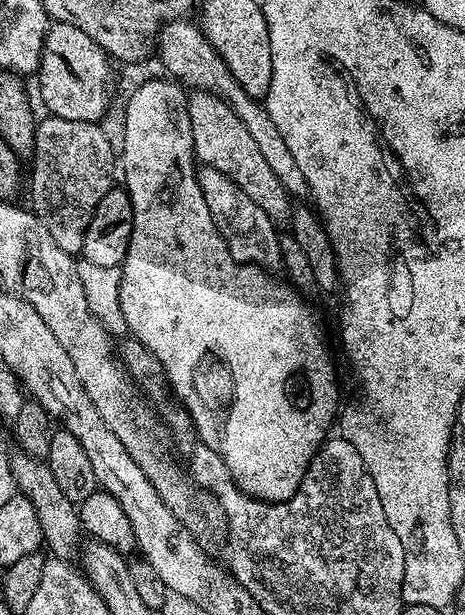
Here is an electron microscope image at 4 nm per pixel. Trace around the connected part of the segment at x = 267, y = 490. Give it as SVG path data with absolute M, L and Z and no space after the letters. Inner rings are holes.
M164 77L149 78L145 84L140 85L133 95L124 100L125 116L129 121L135 119L153 119L146 125L145 131L149 135L182 135L182 139L141 139L139 132L129 129L126 133L125 151L119 156L119 171L125 174L123 186L129 192L131 205L133 206L133 232L129 248L125 254L125 262L121 264L121 288L119 289L119 305L122 306L123 317L126 319L128 334L139 340L163 365L163 369L169 378L169 386L176 398L184 406L189 408L193 418L193 426L197 428L197 437L200 442L215 449L219 457L223 457L223 465L231 473L235 485L245 495L250 495L253 499L259 499L262 503L285 503L297 492L297 487L305 476L305 470L309 467L309 462L315 457L315 453L321 448L330 434L329 426L334 426L337 411L337 367L333 364L333 359L329 356L329 351L325 348L325 339L321 336L321 327L317 324L317 319L313 316L311 308L305 304L306 296L302 292L294 289L288 282L280 283L268 270L262 266L254 266L252 263L237 263L232 259L228 252L228 246L216 228L215 221L212 220L211 213L208 212L208 205L203 197L203 192L197 181L197 170L195 166L195 156L193 153L193 140L185 137L189 133L189 125L185 120L185 105L187 102L187 91L182 84L172 78ZM296 371L301 371L305 378L305 387L309 390L309 404L305 408L296 407L289 400L289 395L285 392L285 386L289 383L289 378Z

